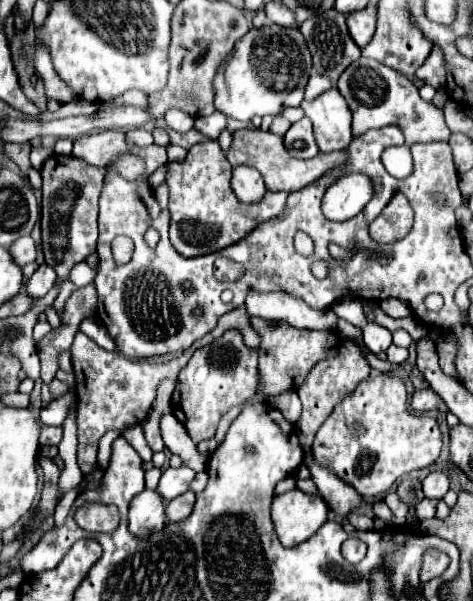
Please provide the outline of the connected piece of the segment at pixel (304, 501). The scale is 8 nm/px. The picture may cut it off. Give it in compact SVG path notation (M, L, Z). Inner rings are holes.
M291 489L273 499L271 517L279 541L285 547L295 547L307 541L327 521L327 505L319 495L309 495Z

